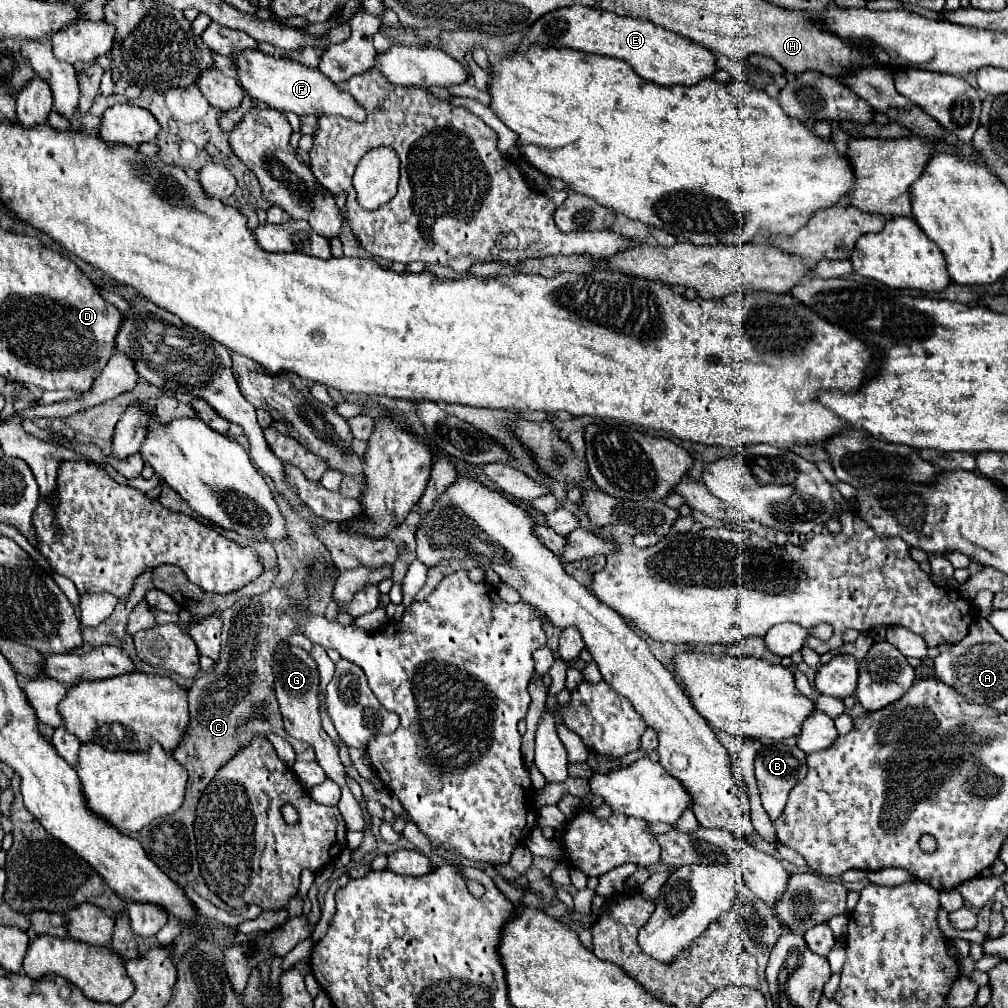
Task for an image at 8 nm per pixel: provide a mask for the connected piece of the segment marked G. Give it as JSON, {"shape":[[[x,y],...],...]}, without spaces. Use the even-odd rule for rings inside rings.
{"shape":[[[280,644],[274,652],[274,692],[276,700],[284,718],[284,728],[286,732],[302,742],[308,742],[316,750],[316,760],[326,772],[330,780],[336,784],[346,784],[346,770],[340,760],[338,748],[332,742],[332,738],[324,732],[322,728],[322,718],[320,718],[320,676],[318,676],[318,666],[312,660],[312,656],[298,648],[298,646],[288,646]]]}

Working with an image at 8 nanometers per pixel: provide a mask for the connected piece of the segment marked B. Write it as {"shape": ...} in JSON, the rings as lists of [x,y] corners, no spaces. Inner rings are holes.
{"shape":[[[774,742],[774,744],[768,744],[762,750],[758,750],[758,754],[754,758],[754,768],[756,768],[756,780],[758,780],[762,806],[768,812],[768,816],[772,820],[776,820],[780,816],[780,812],[784,810],[788,792],[796,786],[800,776],[804,778],[806,754],[798,746],[790,746],[790,744],[784,744],[784,742]]]}

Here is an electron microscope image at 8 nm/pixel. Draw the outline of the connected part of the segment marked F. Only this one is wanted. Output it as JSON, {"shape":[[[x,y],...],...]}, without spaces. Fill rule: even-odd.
{"shape":[[[248,48],[234,54],[234,70],[242,90],[250,94],[256,102],[264,102],[274,110],[294,112],[298,116],[340,114],[344,118],[352,118],[358,122],[364,120],[364,110],[352,100],[352,96],[338,90],[338,86],[326,80],[326,76],[320,74],[316,68],[306,68],[304,64],[294,62],[290,58],[262,54],[258,48]]]}

